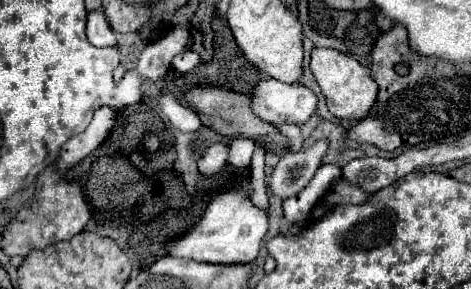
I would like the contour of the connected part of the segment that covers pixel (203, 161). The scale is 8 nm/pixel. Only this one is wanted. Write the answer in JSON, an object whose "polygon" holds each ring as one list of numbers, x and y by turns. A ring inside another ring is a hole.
{"polygon":[[221,142,209,144,197,158,197,168,201,174,215,174,225,168,227,162,227,146]]}

